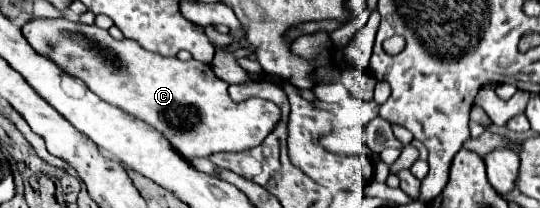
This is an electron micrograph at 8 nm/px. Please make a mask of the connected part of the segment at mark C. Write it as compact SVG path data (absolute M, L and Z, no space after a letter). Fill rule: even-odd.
M31 17L21 27L21 31L37 53L51 59L65 73L83 79L87 83L87 87L91 87L91 91L97 93L103 101L127 111L135 119L141 119L147 125L151 125L153 129L161 131L165 135L165 139L173 145L173 149L185 159L209 157L211 153L217 153L217 151L239 153L239 151L253 149L263 143L263 139L273 131L273 127L279 121L281 111L271 101L253 99L253 107L237 105L227 93L229 83L219 79L213 73L209 63L201 63L195 59L179 61L177 57L161 57L153 51L143 49L133 39L117 41L109 35L107 29L99 29L95 25L85 25L85 23L73 23L65 17L57 17L57 19Z

